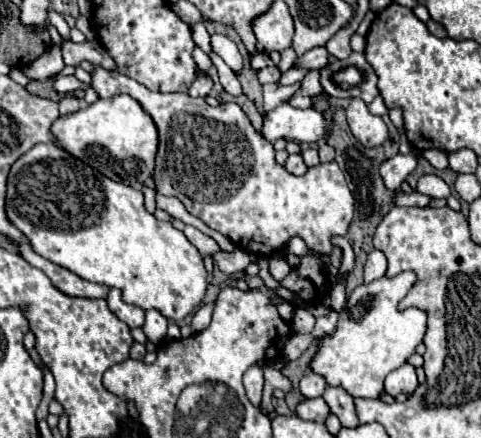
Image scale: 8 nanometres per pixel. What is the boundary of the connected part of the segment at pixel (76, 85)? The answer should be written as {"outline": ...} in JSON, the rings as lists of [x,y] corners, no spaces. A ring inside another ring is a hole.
{"outline":[[[63,76],[63,78],[57,78],[55,80],[55,92],[59,92],[59,94],[71,94],[71,92],[75,92],[75,90],[85,90],[87,88],[87,84],[81,84],[75,76]]]}

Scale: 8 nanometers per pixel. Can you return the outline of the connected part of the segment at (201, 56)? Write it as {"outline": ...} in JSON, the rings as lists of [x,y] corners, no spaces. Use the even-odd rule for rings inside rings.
{"outline":[[[195,48],[193,58],[195,58],[195,62],[197,62],[197,66],[199,66],[199,70],[201,70],[201,72],[207,72],[207,70],[213,66],[213,62],[211,62],[209,54],[205,54],[201,48]]]}

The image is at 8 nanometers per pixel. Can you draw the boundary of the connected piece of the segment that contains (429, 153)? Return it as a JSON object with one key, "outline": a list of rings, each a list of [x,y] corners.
{"outline":[[[425,150],[423,156],[437,168],[437,170],[445,170],[449,166],[449,160],[447,160],[447,154],[443,150]]]}

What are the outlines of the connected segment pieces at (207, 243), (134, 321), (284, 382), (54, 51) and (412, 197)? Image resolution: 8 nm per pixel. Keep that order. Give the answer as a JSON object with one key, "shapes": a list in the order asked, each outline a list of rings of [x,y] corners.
{"shapes":[[[[185,228],[183,234],[185,234],[187,240],[201,252],[203,262],[205,262],[205,270],[207,270],[207,274],[211,276],[211,274],[213,274],[213,254],[219,252],[219,246],[215,244],[213,238],[205,236],[205,234],[199,232],[197,228]]],[[[111,288],[111,290],[109,290],[109,296],[107,296],[105,300],[107,300],[107,304],[109,304],[109,310],[113,310],[113,314],[117,314],[117,318],[121,318],[129,328],[143,326],[145,312],[143,312],[139,306],[125,304],[125,302],[121,300],[121,292],[119,292],[117,288]]],[[[265,366],[265,388],[263,388],[263,408],[261,408],[265,414],[269,410],[273,410],[271,398],[273,398],[273,390],[275,388],[281,388],[283,392],[291,392],[293,384],[291,384],[291,380],[287,376],[281,374],[281,370]]],[[[51,46],[43,56],[39,56],[35,62],[25,66],[23,74],[33,78],[33,80],[45,80],[45,78],[57,74],[63,68],[65,68],[65,64],[63,64],[63,58],[61,58],[61,48]]],[[[395,192],[395,202],[399,206],[429,206],[431,198],[427,194],[421,194],[421,192],[413,192],[413,194],[403,194],[401,192],[399,196]]]]}

